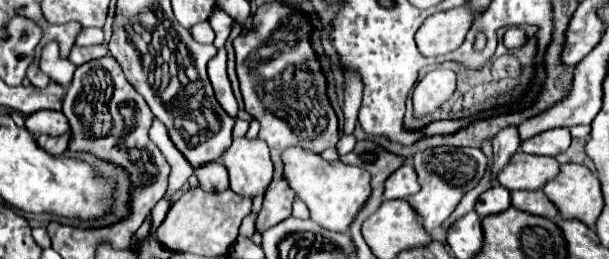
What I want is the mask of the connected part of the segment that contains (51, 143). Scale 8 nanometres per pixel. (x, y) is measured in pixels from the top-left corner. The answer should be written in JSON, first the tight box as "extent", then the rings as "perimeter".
{"extent":[36,136,70,156],"perimeter":[[[38,136],[36,142],[42,150],[46,150],[50,156],[60,156],[66,148],[68,148],[68,140],[70,136],[58,136],[58,138],[52,138],[52,136]]]}

